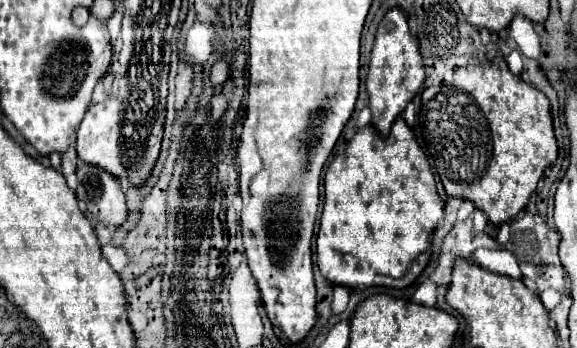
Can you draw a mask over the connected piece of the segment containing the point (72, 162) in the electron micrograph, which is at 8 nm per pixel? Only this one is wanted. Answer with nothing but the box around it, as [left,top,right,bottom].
[60,147,78,175]

